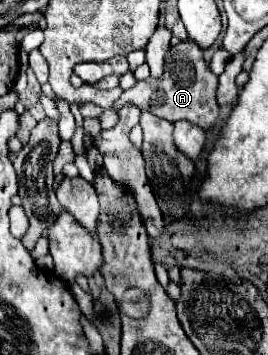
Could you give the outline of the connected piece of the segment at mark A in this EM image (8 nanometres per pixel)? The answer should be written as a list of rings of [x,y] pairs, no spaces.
[[[193,40],[179,42],[177,46],[171,46],[165,62],[165,74],[163,78],[147,78],[135,84],[135,88],[125,90],[121,98],[111,106],[111,110],[121,110],[123,106],[133,104],[139,110],[147,110],[159,118],[165,118],[169,122],[187,120],[195,126],[201,126],[203,130],[211,130],[219,124],[219,104],[217,104],[217,76],[207,68],[203,60],[203,50]]]

